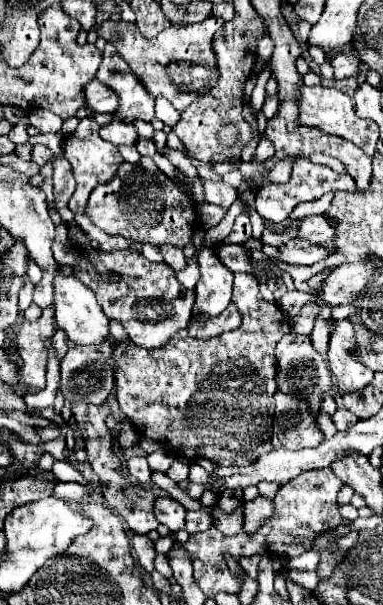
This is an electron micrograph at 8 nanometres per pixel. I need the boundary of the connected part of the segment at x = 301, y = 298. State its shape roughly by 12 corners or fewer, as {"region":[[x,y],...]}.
{"region":[[287,291],[278,302],[289,318],[311,301],[309,293]]}

